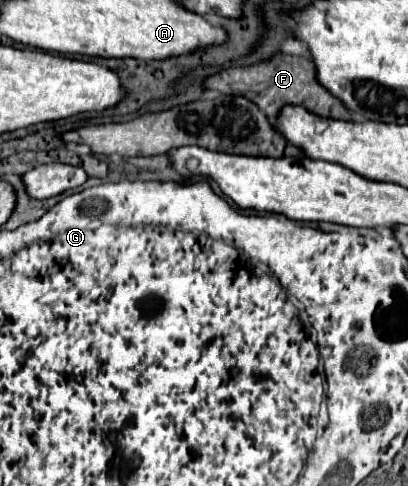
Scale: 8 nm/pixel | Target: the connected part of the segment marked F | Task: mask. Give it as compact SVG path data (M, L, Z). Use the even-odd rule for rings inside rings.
M275 55L267 63L251 65L251 67L237 67L237 69L225 69L205 81L205 89L215 89L225 95L243 95L249 101L257 103L259 109L269 117L269 121L275 121L281 107L285 105L301 105L309 113L321 115L321 117L335 117L335 119L351 119L349 109L329 91L321 85L317 85L317 71L313 61L305 57L295 55ZM331 97L331 105L329 105Z

